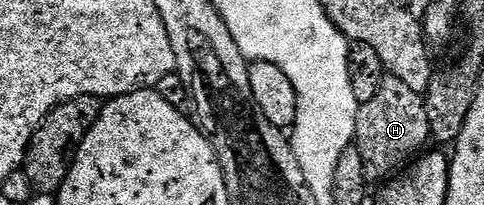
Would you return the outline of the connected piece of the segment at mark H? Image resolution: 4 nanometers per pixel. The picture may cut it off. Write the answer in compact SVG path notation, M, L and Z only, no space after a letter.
M384 74L381 89L377 89L373 101L360 106L355 126L353 145L365 161L368 180L390 180L396 173L402 172L428 146L426 143L429 143L430 139L431 130L424 96L413 93L413 89L405 85L405 81Z

